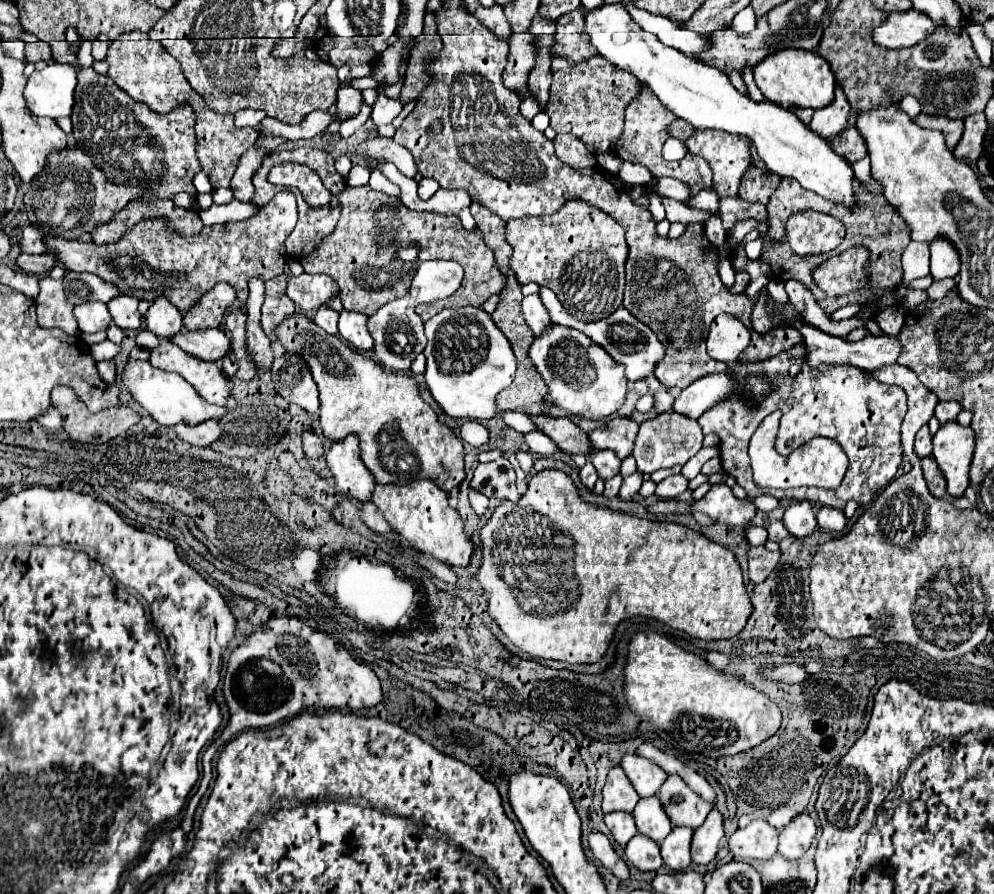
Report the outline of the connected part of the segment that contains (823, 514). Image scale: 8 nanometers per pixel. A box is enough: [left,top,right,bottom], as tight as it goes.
[817,508,847,532]

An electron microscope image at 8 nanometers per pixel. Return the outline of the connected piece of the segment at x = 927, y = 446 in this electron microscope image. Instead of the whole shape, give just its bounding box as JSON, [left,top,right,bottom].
[915,424,933,458]

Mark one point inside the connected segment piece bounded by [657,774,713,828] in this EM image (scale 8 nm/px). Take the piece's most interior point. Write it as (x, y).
(683, 806)

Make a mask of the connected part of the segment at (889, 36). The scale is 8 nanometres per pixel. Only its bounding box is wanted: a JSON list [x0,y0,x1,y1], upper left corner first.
[873,8,935,48]

